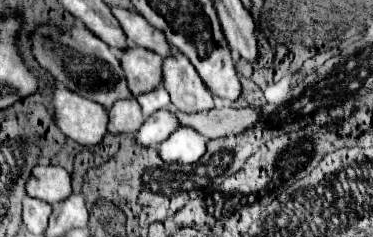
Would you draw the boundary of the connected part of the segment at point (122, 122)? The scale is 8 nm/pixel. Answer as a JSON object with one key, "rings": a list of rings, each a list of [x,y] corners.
{"rings":[[[135,98],[115,102],[109,110],[109,132],[113,136],[135,134],[135,130],[139,130],[139,124],[143,124],[143,114]]]}

